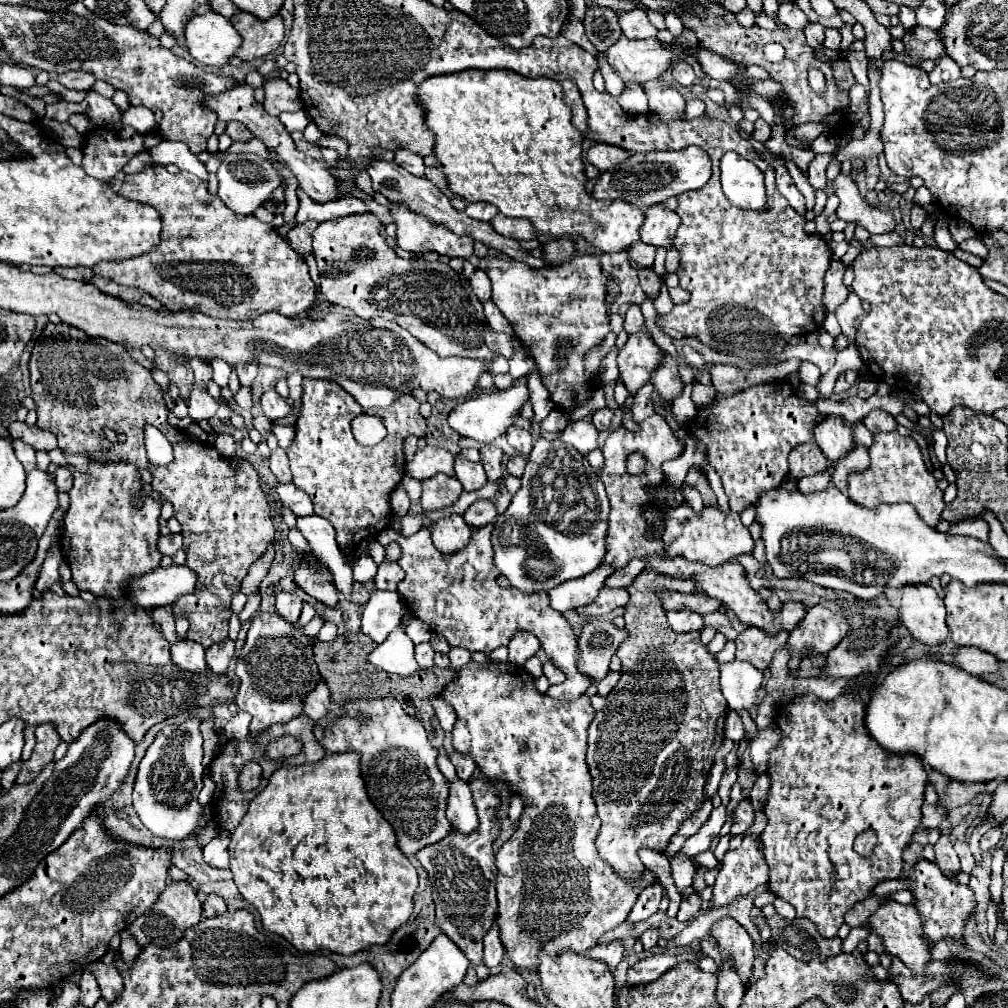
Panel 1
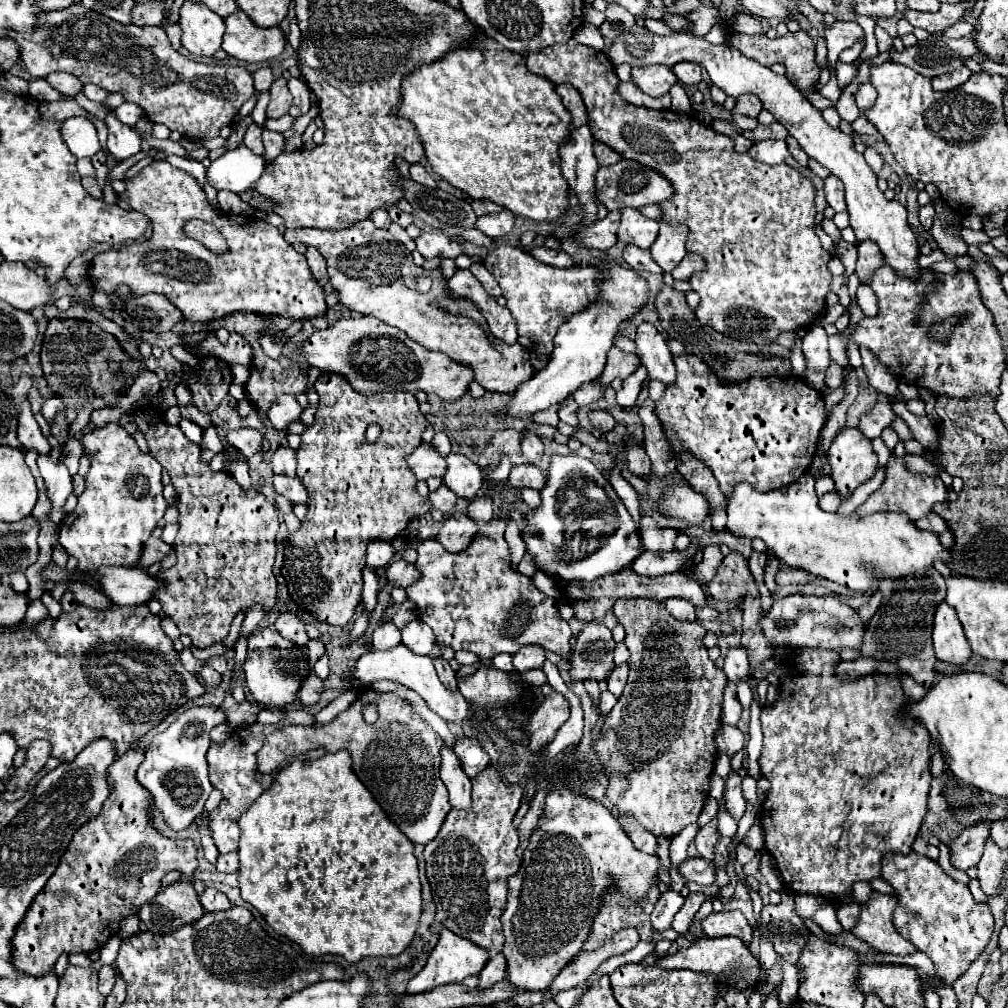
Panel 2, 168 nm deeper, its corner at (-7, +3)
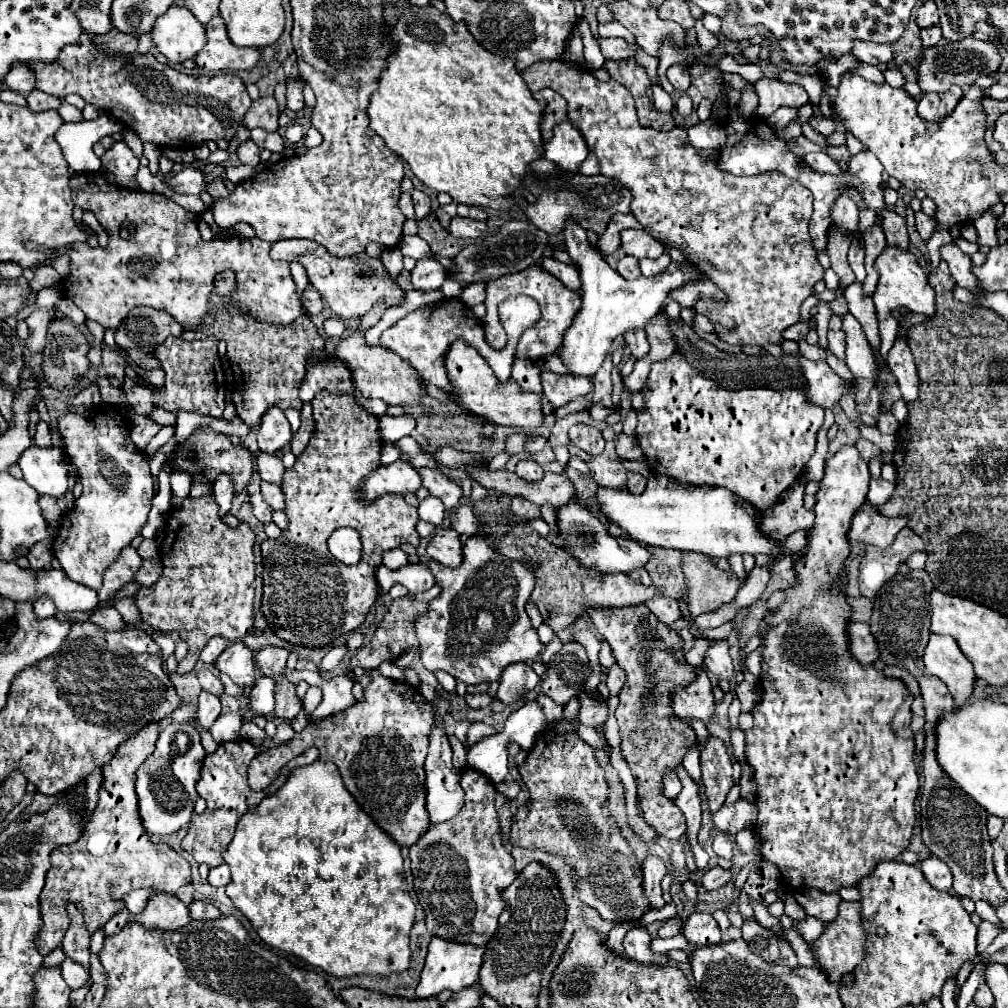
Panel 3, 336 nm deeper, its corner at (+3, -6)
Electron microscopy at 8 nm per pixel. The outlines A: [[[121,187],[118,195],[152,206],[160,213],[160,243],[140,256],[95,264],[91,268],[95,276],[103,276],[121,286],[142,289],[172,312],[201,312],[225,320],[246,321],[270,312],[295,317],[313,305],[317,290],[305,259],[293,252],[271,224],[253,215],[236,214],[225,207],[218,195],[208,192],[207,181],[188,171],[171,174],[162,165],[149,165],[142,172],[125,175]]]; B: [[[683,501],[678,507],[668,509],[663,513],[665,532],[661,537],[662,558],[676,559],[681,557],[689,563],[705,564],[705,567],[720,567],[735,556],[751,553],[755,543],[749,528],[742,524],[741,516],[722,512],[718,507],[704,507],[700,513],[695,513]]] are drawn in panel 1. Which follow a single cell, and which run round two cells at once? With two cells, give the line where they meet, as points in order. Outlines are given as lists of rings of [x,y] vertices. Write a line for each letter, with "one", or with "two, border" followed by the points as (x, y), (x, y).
A: one
B: one

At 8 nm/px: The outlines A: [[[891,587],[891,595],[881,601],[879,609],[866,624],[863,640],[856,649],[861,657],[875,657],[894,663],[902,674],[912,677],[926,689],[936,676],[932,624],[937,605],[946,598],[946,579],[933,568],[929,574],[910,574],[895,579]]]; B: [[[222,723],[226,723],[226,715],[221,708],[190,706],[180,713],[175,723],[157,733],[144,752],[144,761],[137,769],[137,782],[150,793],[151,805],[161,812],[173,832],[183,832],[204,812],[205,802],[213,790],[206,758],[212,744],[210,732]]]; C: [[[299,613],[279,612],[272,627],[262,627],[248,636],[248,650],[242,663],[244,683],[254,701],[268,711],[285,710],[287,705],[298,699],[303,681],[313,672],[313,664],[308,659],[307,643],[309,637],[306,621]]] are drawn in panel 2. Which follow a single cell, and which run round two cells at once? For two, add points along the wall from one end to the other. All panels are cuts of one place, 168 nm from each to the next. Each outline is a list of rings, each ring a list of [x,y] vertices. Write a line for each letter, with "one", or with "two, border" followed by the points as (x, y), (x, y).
A: one
B: one
C: two, border (271, 627), (294, 644), (299, 646), (305, 645)

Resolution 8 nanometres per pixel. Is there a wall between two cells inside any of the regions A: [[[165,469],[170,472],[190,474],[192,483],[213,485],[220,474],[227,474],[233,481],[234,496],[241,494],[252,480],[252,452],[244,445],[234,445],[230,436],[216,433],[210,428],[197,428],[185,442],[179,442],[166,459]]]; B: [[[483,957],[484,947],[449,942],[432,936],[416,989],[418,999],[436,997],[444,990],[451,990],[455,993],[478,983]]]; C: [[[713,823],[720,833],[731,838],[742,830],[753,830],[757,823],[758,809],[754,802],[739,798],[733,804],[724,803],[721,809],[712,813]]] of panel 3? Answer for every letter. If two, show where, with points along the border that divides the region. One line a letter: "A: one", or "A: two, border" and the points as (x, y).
A: one
B: one
C: one

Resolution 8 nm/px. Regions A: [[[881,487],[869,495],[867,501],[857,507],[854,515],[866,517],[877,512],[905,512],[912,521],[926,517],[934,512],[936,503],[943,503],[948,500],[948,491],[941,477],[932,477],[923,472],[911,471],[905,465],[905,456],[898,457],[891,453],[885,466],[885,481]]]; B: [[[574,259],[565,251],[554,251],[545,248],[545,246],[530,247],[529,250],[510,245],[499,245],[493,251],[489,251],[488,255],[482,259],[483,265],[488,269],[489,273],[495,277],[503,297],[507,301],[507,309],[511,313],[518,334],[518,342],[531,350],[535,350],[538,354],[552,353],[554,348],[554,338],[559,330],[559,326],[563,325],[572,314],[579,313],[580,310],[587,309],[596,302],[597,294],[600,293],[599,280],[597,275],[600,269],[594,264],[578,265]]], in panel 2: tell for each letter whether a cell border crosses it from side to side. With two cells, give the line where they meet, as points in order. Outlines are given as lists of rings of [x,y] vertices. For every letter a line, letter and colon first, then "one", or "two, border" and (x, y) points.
A: one
B: two, border (529, 250), (529, 253), (534, 258), (546, 264), (559, 267), (568, 267), (575, 264)

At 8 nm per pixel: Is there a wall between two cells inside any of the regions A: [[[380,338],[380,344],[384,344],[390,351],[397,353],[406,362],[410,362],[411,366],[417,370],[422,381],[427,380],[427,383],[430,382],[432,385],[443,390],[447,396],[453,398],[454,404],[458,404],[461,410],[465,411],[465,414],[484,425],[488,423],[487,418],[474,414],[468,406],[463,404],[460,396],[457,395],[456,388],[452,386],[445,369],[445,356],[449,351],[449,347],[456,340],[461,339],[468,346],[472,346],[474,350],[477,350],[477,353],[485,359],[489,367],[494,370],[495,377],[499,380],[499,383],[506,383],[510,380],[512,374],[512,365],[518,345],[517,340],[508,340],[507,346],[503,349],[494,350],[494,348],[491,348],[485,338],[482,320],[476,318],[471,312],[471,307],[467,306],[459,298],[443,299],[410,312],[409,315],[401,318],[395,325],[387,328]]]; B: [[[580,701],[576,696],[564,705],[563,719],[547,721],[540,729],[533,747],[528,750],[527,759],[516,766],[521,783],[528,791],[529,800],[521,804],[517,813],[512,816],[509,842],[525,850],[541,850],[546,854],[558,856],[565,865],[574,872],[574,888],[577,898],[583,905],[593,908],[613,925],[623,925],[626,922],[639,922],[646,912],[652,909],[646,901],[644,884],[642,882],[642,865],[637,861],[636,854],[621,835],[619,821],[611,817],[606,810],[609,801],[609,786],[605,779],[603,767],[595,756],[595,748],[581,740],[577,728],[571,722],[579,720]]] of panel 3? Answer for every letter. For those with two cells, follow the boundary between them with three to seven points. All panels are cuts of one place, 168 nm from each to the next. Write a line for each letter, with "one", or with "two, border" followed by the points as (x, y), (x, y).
A: one
B: one

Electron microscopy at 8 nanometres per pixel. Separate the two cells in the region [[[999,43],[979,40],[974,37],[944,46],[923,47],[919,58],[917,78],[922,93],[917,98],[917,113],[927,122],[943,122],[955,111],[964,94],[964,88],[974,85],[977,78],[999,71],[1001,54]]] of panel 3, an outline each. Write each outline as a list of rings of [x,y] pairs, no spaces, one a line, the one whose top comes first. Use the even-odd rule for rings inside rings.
[[[974,37],[959,42],[948,42],[944,46],[923,47],[919,58],[917,78],[922,93],[943,93],[953,85],[964,89],[974,85],[977,78],[999,71],[1001,54],[999,43],[979,40]]]
[[[956,85],[943,93],[921,93],[917,98],[917,113],[924,121],[943,122],[955,111],[963,94],[964,89]]]

